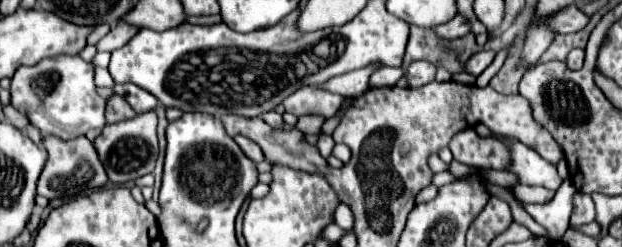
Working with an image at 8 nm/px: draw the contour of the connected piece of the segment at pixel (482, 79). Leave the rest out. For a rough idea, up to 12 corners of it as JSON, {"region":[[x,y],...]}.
{"region":[[509,48],[497,52],[491,66],[477,76],[475,86],[485,88],[489,80],[499,72]]}

